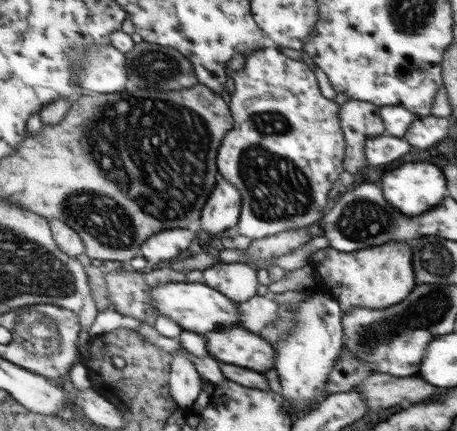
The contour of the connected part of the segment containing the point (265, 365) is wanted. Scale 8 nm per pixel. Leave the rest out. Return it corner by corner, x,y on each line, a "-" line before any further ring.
239,326
229,330
215,330
204,334
207,353
217,362
239,365
243,368
267,374
273,367
275,350
265,339

